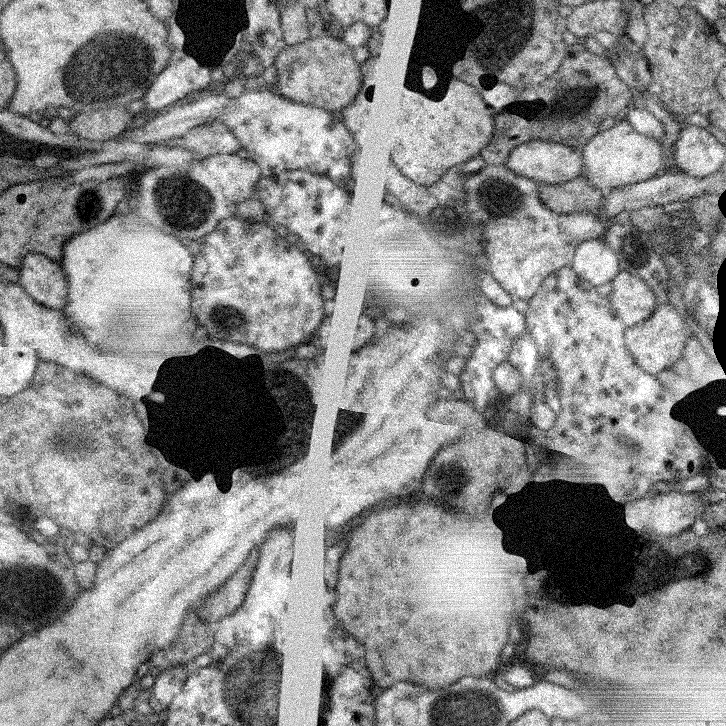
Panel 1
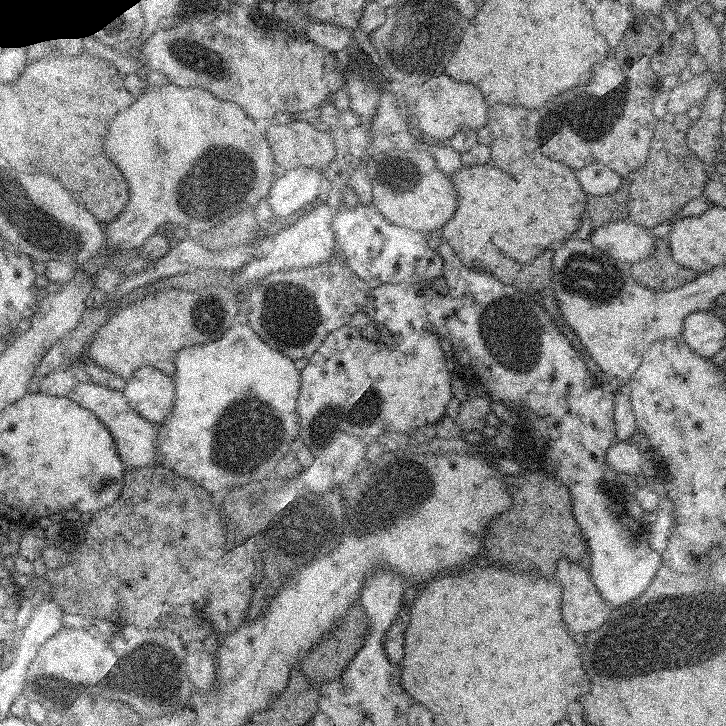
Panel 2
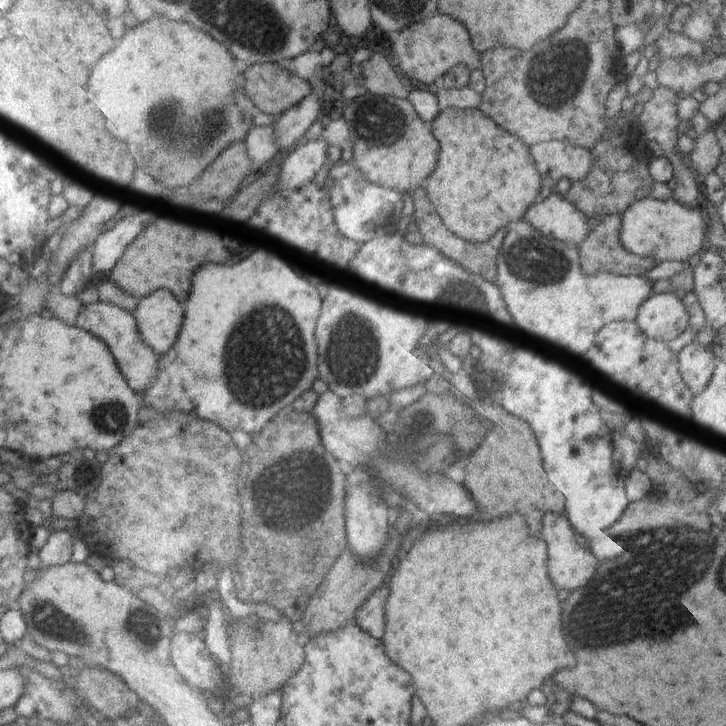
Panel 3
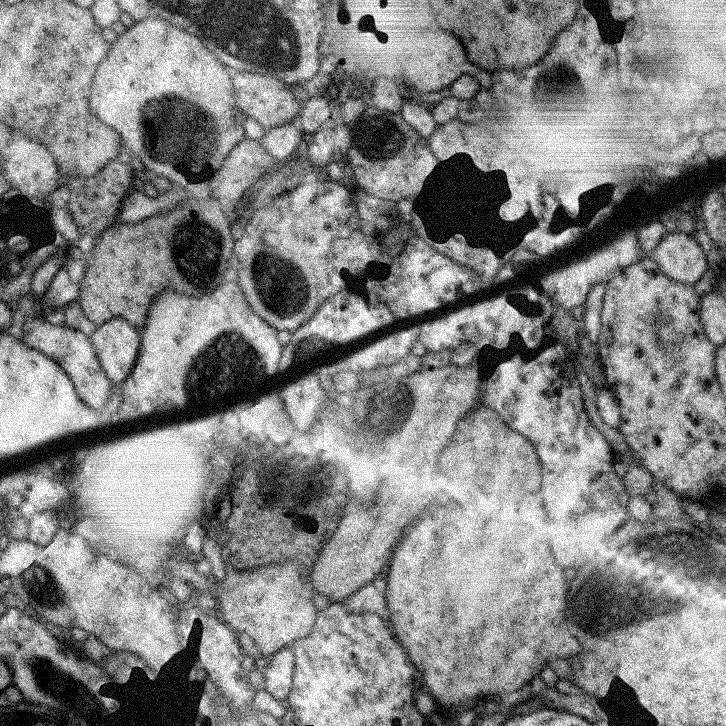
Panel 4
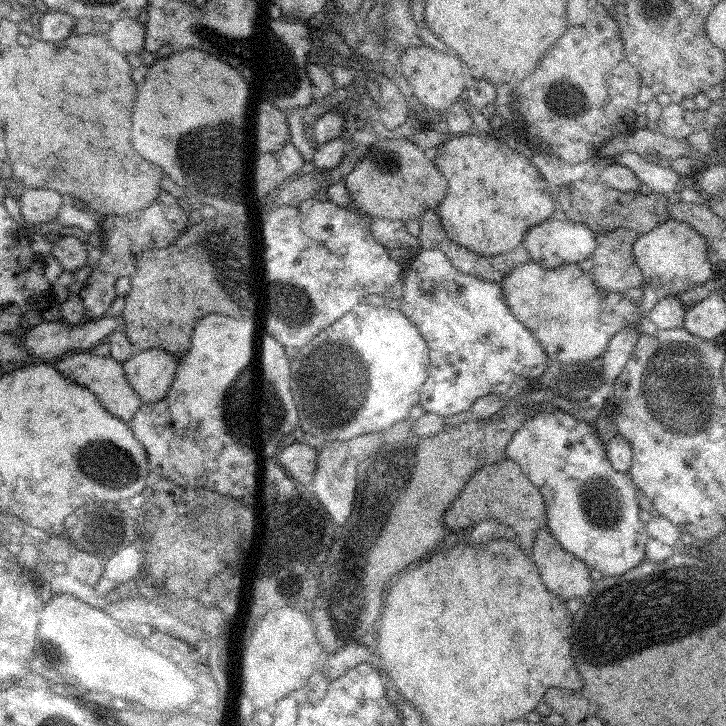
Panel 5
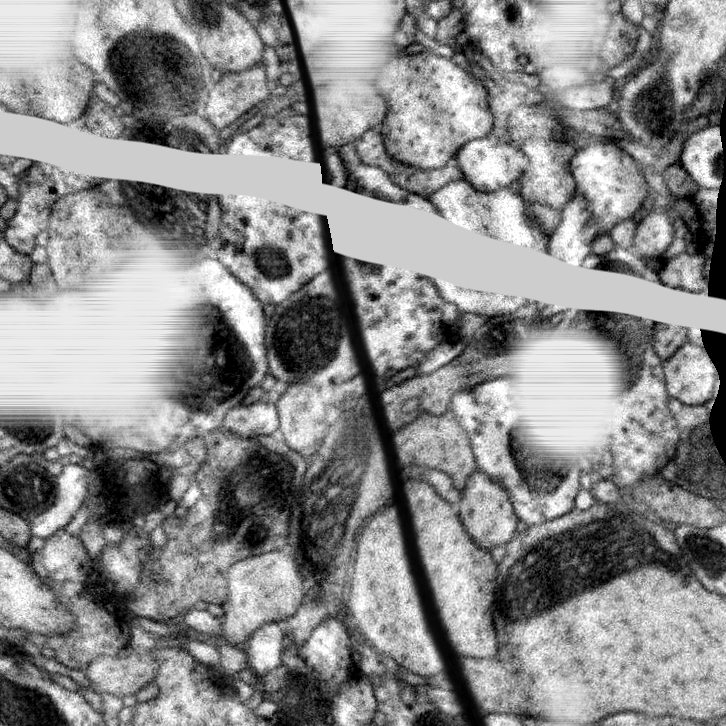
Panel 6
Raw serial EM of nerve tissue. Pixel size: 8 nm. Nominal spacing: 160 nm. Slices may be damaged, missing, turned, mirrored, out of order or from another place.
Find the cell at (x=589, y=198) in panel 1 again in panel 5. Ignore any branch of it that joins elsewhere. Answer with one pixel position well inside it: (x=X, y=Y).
(x=615, y=268)

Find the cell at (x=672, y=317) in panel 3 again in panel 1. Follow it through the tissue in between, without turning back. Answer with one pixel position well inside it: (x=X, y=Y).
(x=595, y=261)

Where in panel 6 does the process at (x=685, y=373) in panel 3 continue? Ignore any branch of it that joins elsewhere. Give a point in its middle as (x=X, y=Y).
(x=671, y=336)

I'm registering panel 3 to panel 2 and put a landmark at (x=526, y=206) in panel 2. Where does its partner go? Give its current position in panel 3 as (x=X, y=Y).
(x=482, y=185)

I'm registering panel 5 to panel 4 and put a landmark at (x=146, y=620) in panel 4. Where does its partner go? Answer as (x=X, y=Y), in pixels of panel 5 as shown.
(x=178, y=691)

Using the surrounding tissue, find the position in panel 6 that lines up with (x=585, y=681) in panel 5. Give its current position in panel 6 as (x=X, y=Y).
(x=494, y=652)

